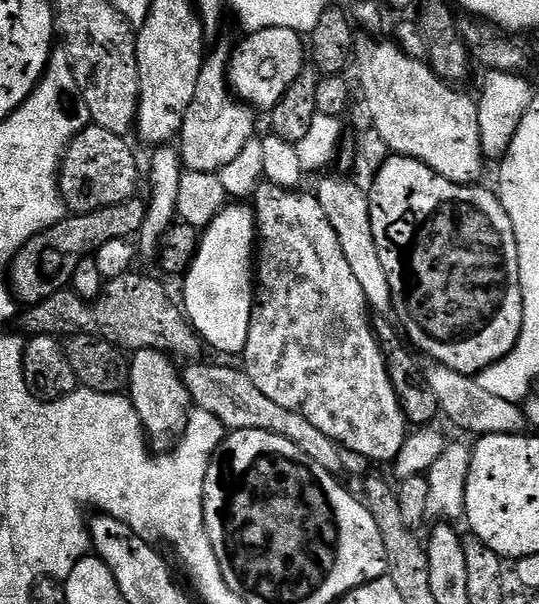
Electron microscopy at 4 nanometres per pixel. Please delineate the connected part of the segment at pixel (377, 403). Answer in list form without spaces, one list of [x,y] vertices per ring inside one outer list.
[[[264,180],[259,184],[258,191],[253,196],[252,209],[256,223],[256,285],[254,287],[254,307],[248,328],[248,344],[240,355],[241,361],[246,361],[244,369],[246,374],[251,377],[253,384],[256,384],[256,387],[260,388],[273,403],[280,404],[280,407],[304,416],[313,427],[318,428],[324,435],[338,443],[343,451],[351,450],[352,453],[359,454],[360,457],[367,458],[370,462],[393,463],[394,457],[406,443],[408,423],[396,400],[392,380],[388,380],[386,361],[382,355],[378,337],[374,334],[372,311],[366,302],[364,291],[360,289],[360,283],[356,281],[356,276],[348,265],[344,251],[340,249],[340,240],[336,236],[336,232],[332,232],[332,224],[328,224],[328,216],[324,216],[324,208],[320,208],[318,199],[313,193],[298,193],[302,192],[297,189],[285,190]]]

